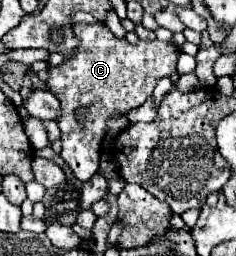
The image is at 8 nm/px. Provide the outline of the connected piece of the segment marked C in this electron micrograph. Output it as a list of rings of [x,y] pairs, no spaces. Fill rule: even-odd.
[[[76,23],[74,35],[82,43],[80,51],[60,67],[48,69],[48,87],[62,103],[62,115],[58,119],[58,127],[62,131],[60,157],[70,167],[74,179],[88,181],[98,171],[100,143],[106,135],[106,121],[110,115],[114,111],[128,113],[130,109],[140,107],[154,91],[156,83],[176,71],[180,51],[178,47],[158,39],[130,45],[128,41],[116,39],[102,23]]]

